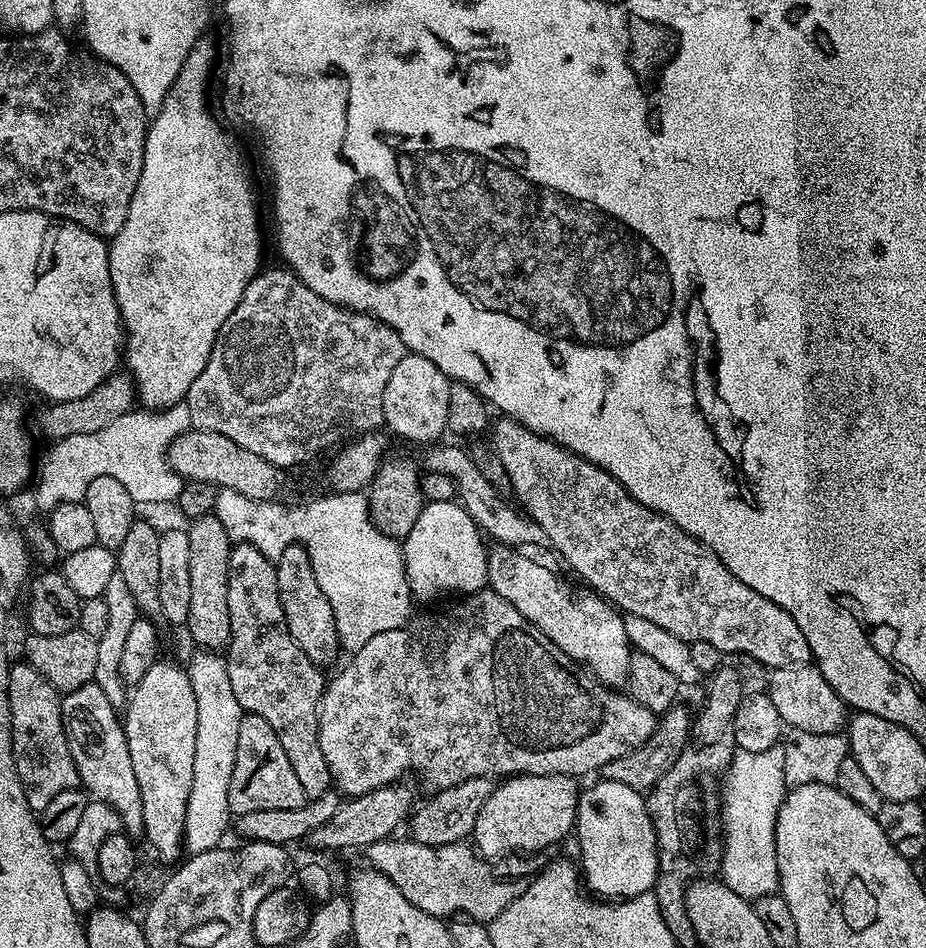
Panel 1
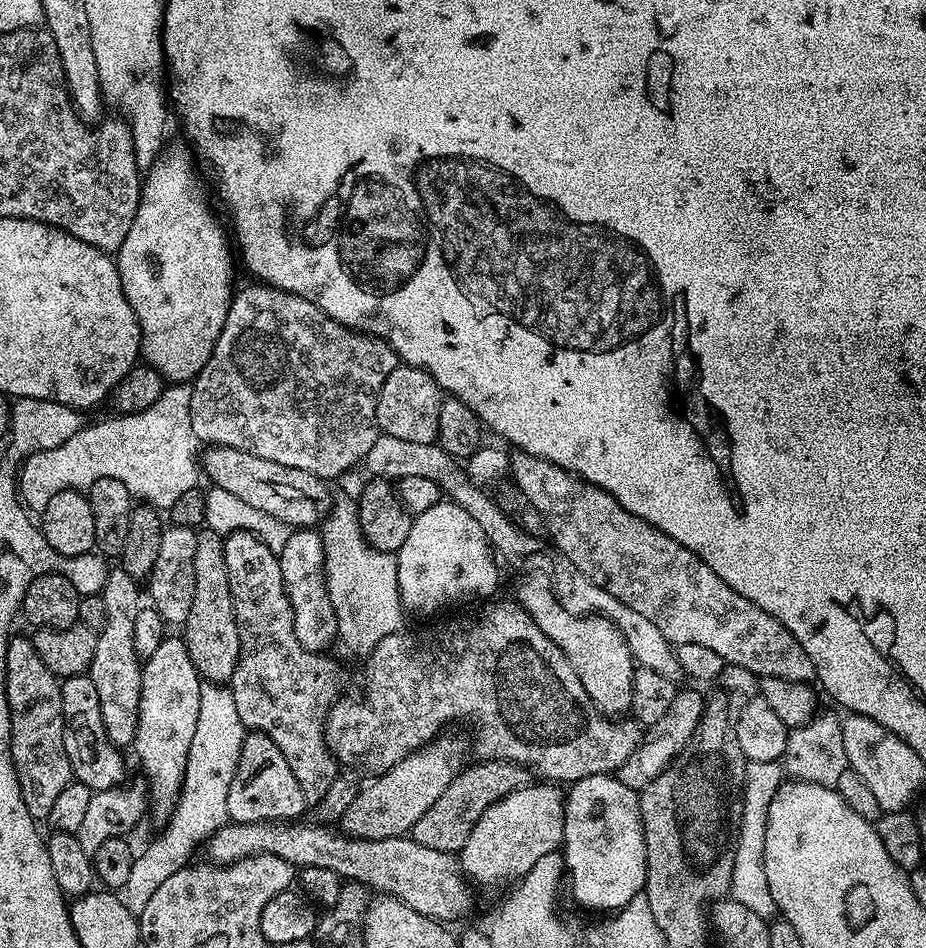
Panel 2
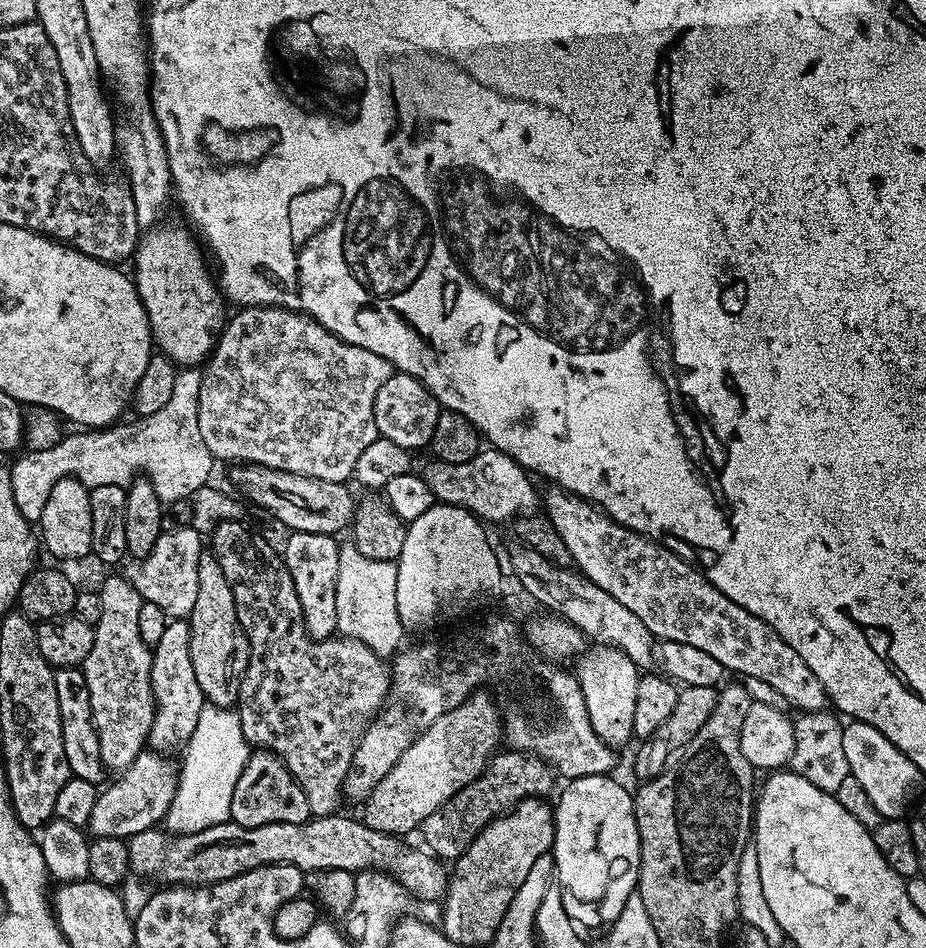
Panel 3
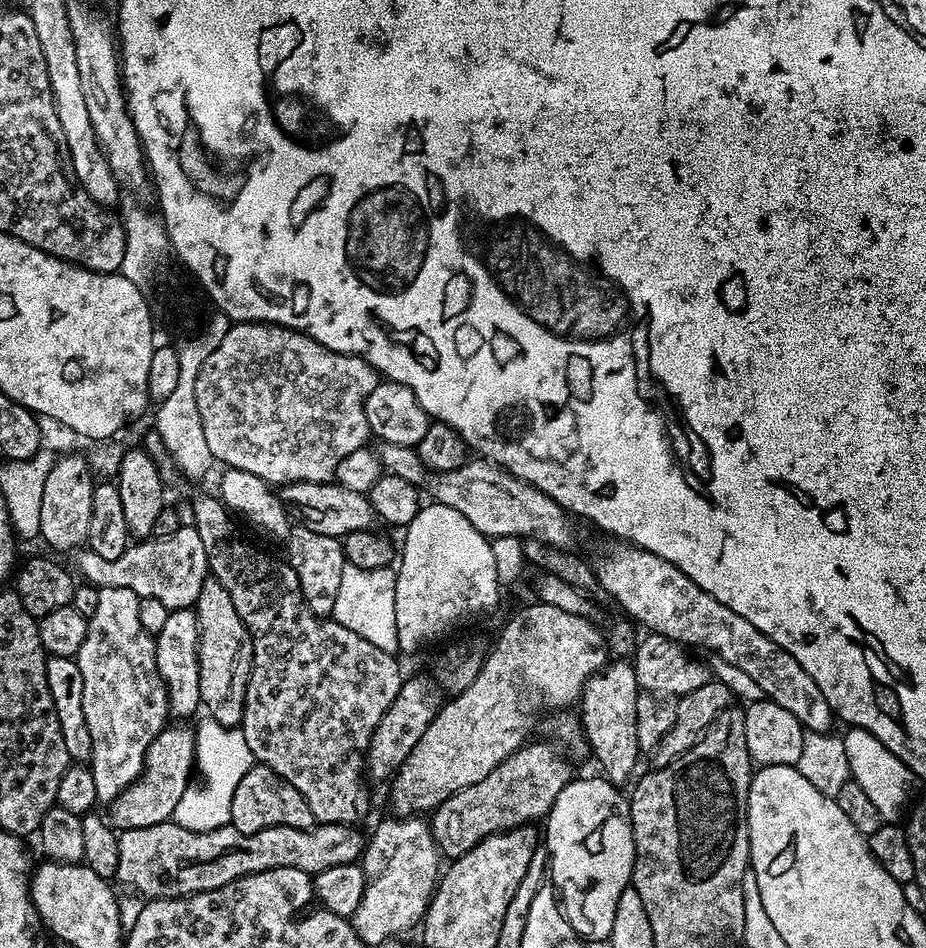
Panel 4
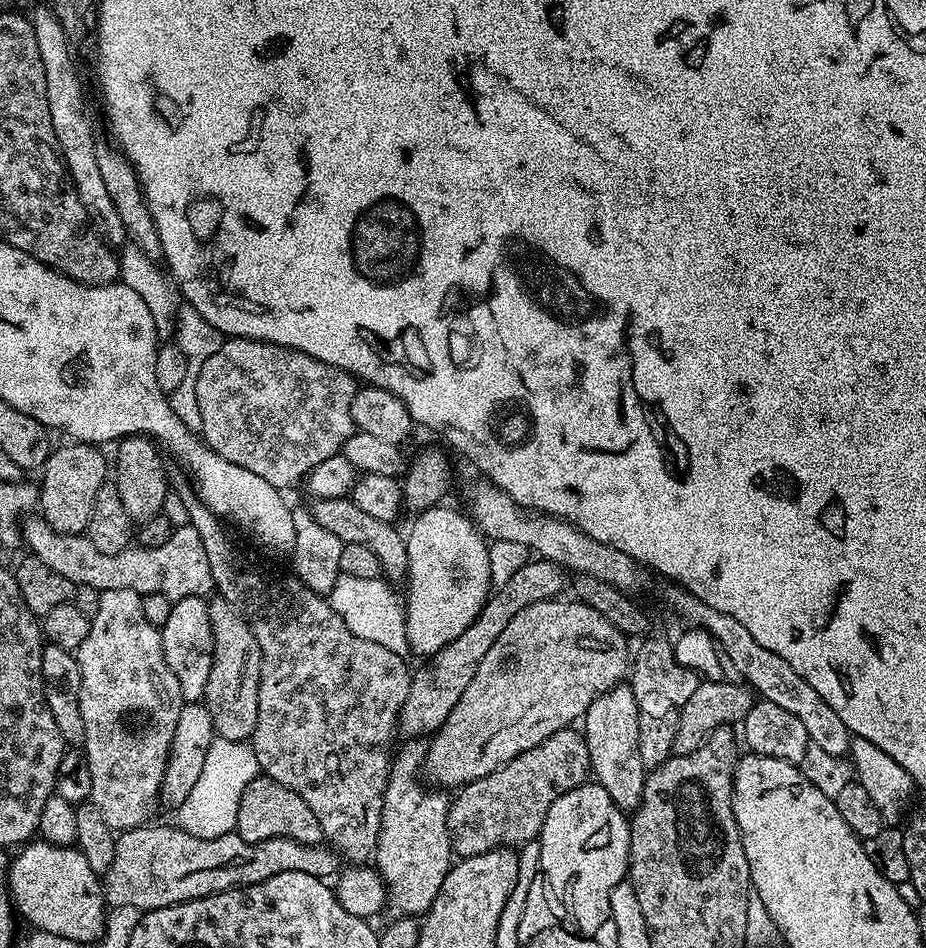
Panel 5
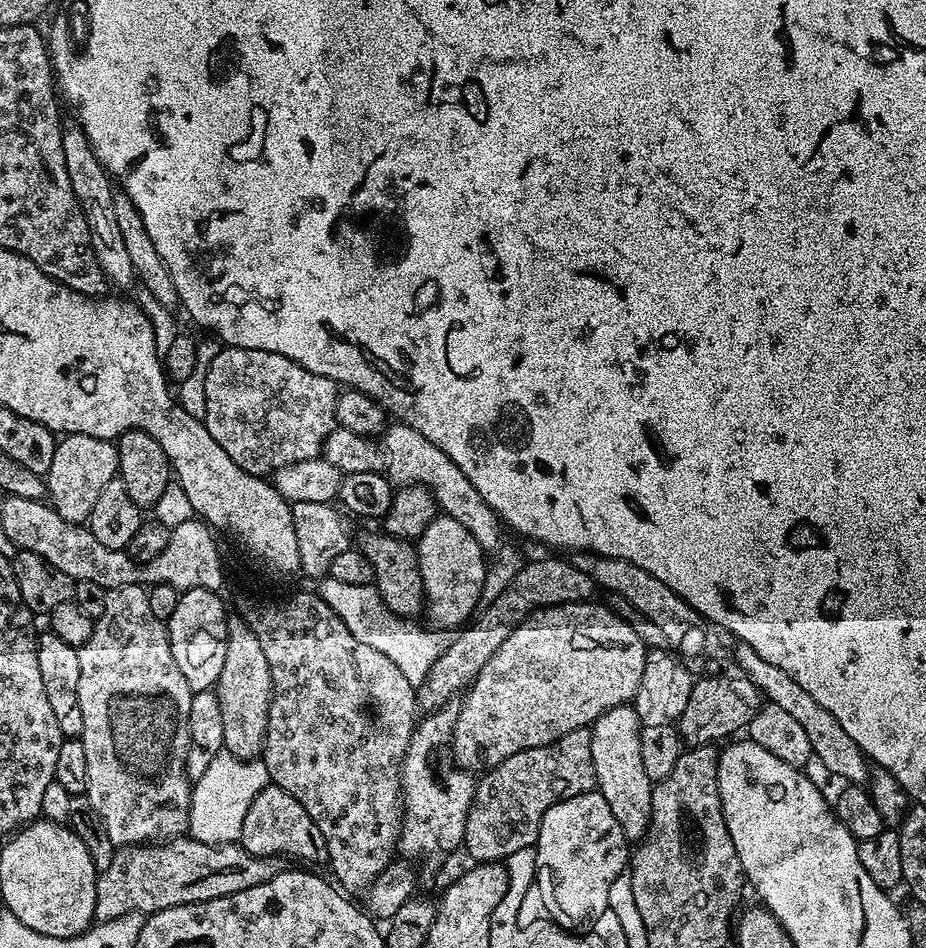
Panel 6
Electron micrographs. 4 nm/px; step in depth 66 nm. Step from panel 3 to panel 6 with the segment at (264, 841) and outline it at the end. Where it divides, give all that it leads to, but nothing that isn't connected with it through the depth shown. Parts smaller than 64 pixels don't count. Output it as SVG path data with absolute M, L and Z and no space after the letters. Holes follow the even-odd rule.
M177 838L151 844L117 847L114 862L96 877L96 920L113 920L131 911L151 914L170 906L201 904L238 890L250 890L278 873L286 864L279 856L255 856L234 844L207 844L191 838Z

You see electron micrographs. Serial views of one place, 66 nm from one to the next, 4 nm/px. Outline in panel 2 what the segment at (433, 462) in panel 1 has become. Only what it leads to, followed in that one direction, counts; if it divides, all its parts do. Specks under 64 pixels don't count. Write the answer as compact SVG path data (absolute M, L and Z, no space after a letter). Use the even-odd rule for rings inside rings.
M382 434L376 439L374 446L370 446L362 464L363 467L368 467L367 475L372 478L397 482L408 475L421 475L436 482L441 493L451 503L462 506L462 510L466 510L466 514L470 514L470 518L474 518L474 522L482 526L482 534L486 534L493 553L501 561L509 560L512 564L520 564L524 556L531 554L532 547L538 544L537 537L528 536L516 529L514 522L503 512L495 499L489 493L487 496L484 493L487 491L471 479L465 465L456 457L446 454L446 450L442 450L442 446L438 443L406 442L406 438L394 438Z

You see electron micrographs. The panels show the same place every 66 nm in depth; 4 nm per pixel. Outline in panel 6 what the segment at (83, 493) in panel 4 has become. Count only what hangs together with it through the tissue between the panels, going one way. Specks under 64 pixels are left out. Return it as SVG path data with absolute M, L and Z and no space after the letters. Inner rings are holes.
M68 434L57 439L54 458L46 477L47 499L59 516L71 524L84 524L87 521L98 494L106 487L106 482L117 479L120 471L118 450L115 443L102 438L90 438L90 434Z

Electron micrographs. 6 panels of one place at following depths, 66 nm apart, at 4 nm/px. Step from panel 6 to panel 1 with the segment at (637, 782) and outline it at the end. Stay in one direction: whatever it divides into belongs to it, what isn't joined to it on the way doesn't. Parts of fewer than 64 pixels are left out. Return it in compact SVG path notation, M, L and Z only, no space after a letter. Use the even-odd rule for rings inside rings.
M496 546L488 554L488 582L487 587L498 593L518 614L522 614L538 630L542 630L551 644L560 648L577 665L585 664L596 675L595 679L605 686L620 686L628 679L628 667L634 651L628 643L624 616L603 596L591 591L575 592L568 580L563 580L552 568L523 556L512 546Z

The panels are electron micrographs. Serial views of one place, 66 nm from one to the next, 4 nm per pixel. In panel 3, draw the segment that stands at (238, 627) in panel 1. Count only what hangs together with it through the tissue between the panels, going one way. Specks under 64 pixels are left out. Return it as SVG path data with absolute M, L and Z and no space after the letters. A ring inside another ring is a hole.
M243 519L218 522L210 533L210 539L212 539L210 551L218 562L218 566L222 566L222 574L226 574L226 582L230 582L230 591L234 593L234 610L238 610L240 628L248 639L248 665L244 671L244 677L240 679L240 699L238 701L242 734L247 738L249 745L274 753L284 763L286 770L290 770L290 774L296 779L298 786L302 786L302 794L306 794L306 802L310 802L313 817L331 816L339 809L336 807L342 804L344 779L354 767L354 761L357 759L356 747L364 737L368 723L376 717L377 712L385 707L386 701L384 699L390 696L392 673L385 657L378 655L374 650L370 650L370 646L366 646L354 638L337 635L335 638L327 640L316 640L309 634L302 618L302 606L298 603L298 594L294 591L294 580L290 578L290 572L286 570L283 555L278 551L277 545L275 548L266 537L251 532L244 523Z

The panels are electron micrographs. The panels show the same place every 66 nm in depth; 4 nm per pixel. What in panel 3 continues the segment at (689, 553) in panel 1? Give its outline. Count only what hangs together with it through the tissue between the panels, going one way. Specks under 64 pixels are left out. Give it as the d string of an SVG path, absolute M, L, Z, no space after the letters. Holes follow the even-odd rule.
M552 486L549 489L548 493L543 493L542 508L554 530L558 530L558 538L566 542L566 550L570 550L572 555L572 564L587 580L594 582L594 586L602 586L606 594L618 598L622 606L630 609L631 613L638 614L643 625L652 632L657 641L669 640L696 646L716 658L729 673L737 672L737 677L740 678L760 678L778 691L789 705L792 703L794 707L800 708L796 710L801 713L819 712L825 707L826 697L822 682L818 682L814 670L810 670L810 666L806 666L806 662L798 658L798 650L787 644L770 625L762 622L762 618L750 614L750 610L742 610L738 602L730 602L730 598L726 598L722 590L715 588L695 563L683 560L681 556L664 547L659 540L650 540L614 522L601 508L589 504L588 501L581 500L562 488Z

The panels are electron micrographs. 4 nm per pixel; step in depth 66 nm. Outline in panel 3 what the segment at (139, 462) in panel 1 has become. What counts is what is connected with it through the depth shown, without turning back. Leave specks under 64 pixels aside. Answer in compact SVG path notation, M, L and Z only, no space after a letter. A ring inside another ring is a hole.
M196 366L181 367L176 373L174 394L170 394L170 402L166 402L158 414L133 419L133 424L117 422L99 430L76 430L73 436L65 435L50 448L17 455L10 471L14 502L18 502L22 518L39 521L42 506L46 506L46 498L50 498L50 490L54 490L54 482L67 476L75 476L89 490L94 486L127 486L141 476L151 482L164 506L187 500L205 487L214 457L202 438L202 430L198 430L200 373L201 369Z

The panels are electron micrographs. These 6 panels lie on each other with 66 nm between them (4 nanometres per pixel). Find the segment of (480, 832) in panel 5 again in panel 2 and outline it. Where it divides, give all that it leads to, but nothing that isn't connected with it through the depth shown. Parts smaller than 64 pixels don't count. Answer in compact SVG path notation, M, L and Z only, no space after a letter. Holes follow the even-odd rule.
M485 759L476 763L480 764L469 763L459 771L446 790L443 790L442 796L414 823L410 831L411 839L419 844L433 846L462 846L466 838L470 838L470 830L474 830L478 818L482 818L482 814L486 814L486 810L494 806L494 802L506 798L506 794L514 790L525 788L530 783L529 769L522 764Z

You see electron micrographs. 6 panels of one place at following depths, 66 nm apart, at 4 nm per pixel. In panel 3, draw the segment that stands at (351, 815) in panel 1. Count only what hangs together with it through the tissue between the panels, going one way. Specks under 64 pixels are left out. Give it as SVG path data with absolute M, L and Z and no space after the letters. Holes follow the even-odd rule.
M481 690L469 696L466 702L454 706L454 710L442 713L425 725L426 730L417 735L390 773L382 778L365 800L362 806L364 824L375 832L397 838L407 836L411 831L417 831L426 818L444 805L454 793L470 786L470 782L474 782L484 773L489 760L497 755L501 747L499 744L502 744L502 712L499 707L496 709L492 705L492 700L486 693L487 691Z

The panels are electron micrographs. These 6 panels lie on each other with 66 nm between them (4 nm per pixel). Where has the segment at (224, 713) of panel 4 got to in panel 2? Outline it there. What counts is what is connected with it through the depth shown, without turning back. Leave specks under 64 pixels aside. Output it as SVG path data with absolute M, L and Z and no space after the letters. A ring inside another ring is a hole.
M201 531L194 546L194 602L182 626L182 639L196 671L205 681L224 684L231 681L240 653L238 622L230 598L230 578L226 578L226 556L221 533Z

